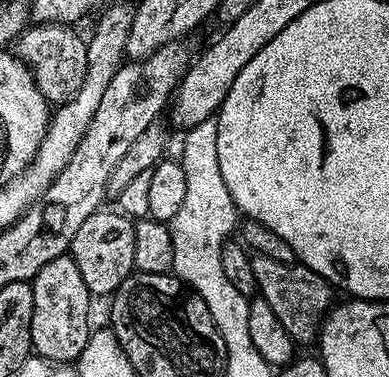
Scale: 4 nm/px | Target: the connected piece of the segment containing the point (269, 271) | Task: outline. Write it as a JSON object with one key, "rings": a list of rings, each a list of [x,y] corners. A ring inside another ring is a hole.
{"rings":[[[258,255],[252,256],[251,262],[253,263],[253,279],[257,279],[258,296],[269,303],[292,340],[295,343],[314,342],[318,338],[323,318],[333,308],[333,300],[331,301],[333,286],[321,275],[317,275],[317,271],[313,271],[308,265],[302,263],[286,265],[277,263],[277,259]]]}

